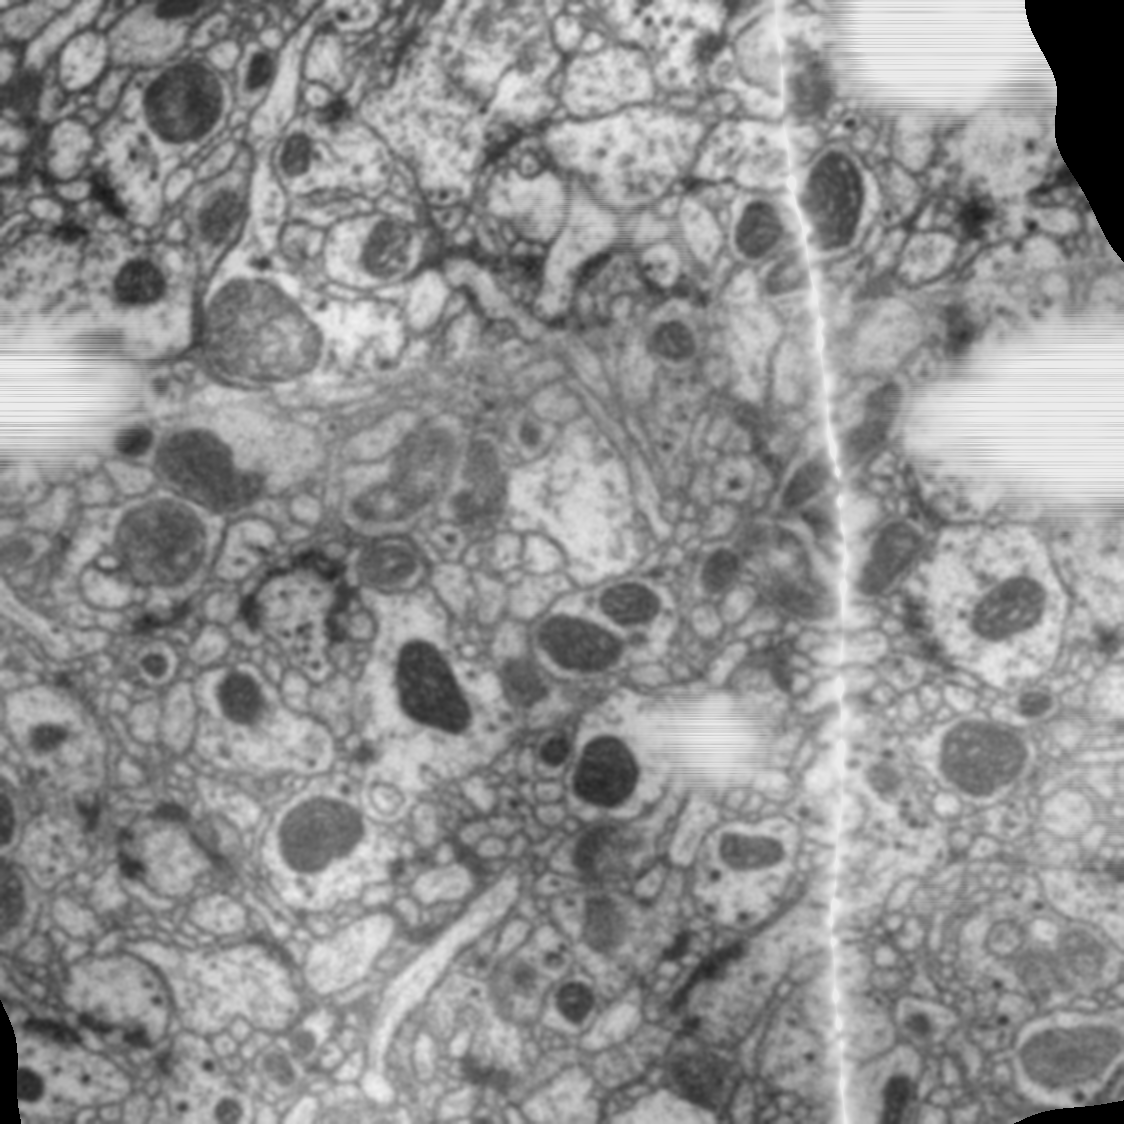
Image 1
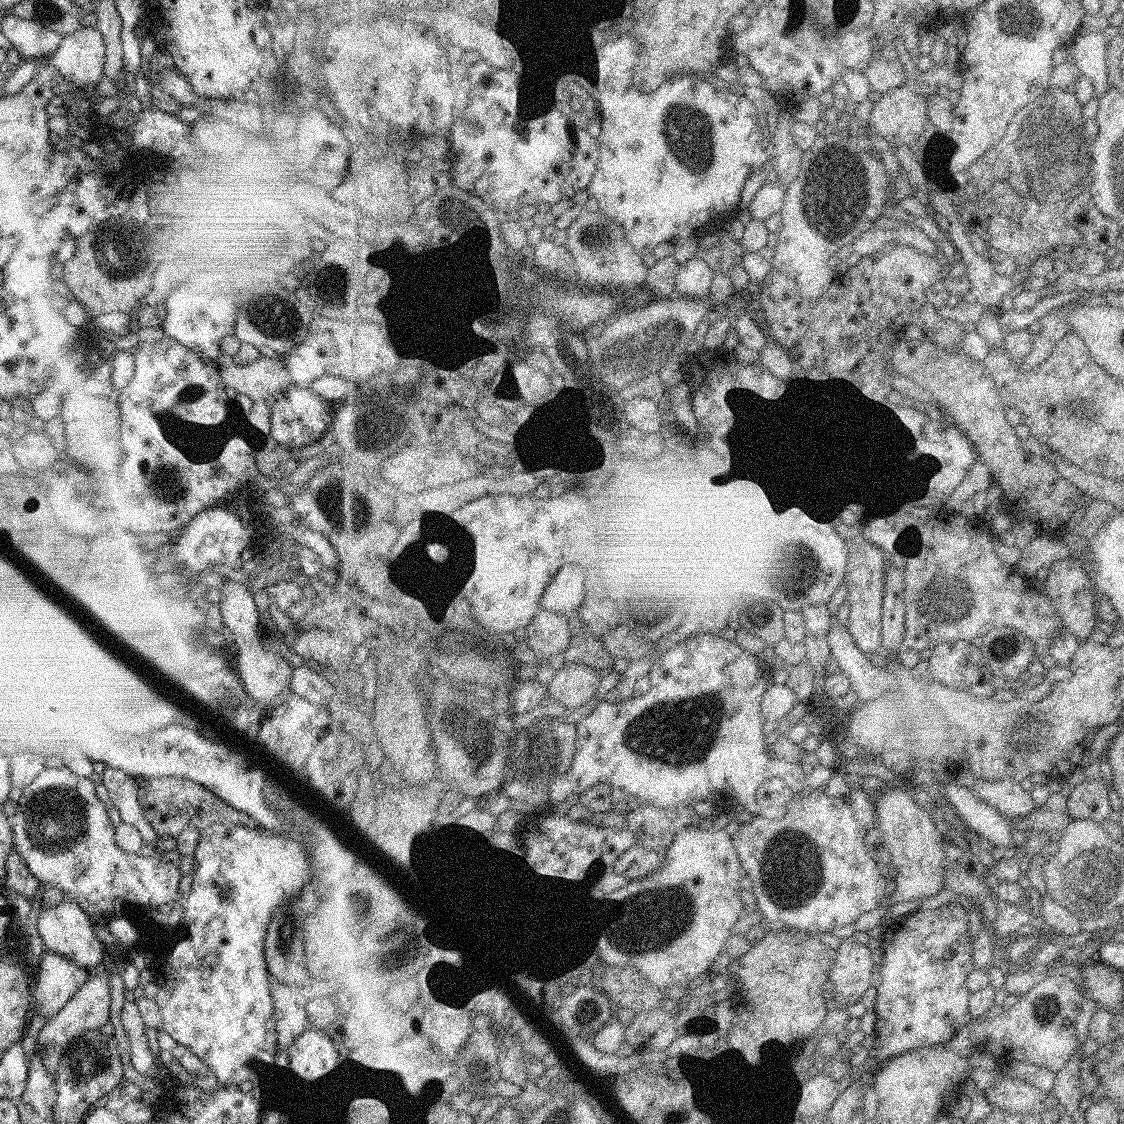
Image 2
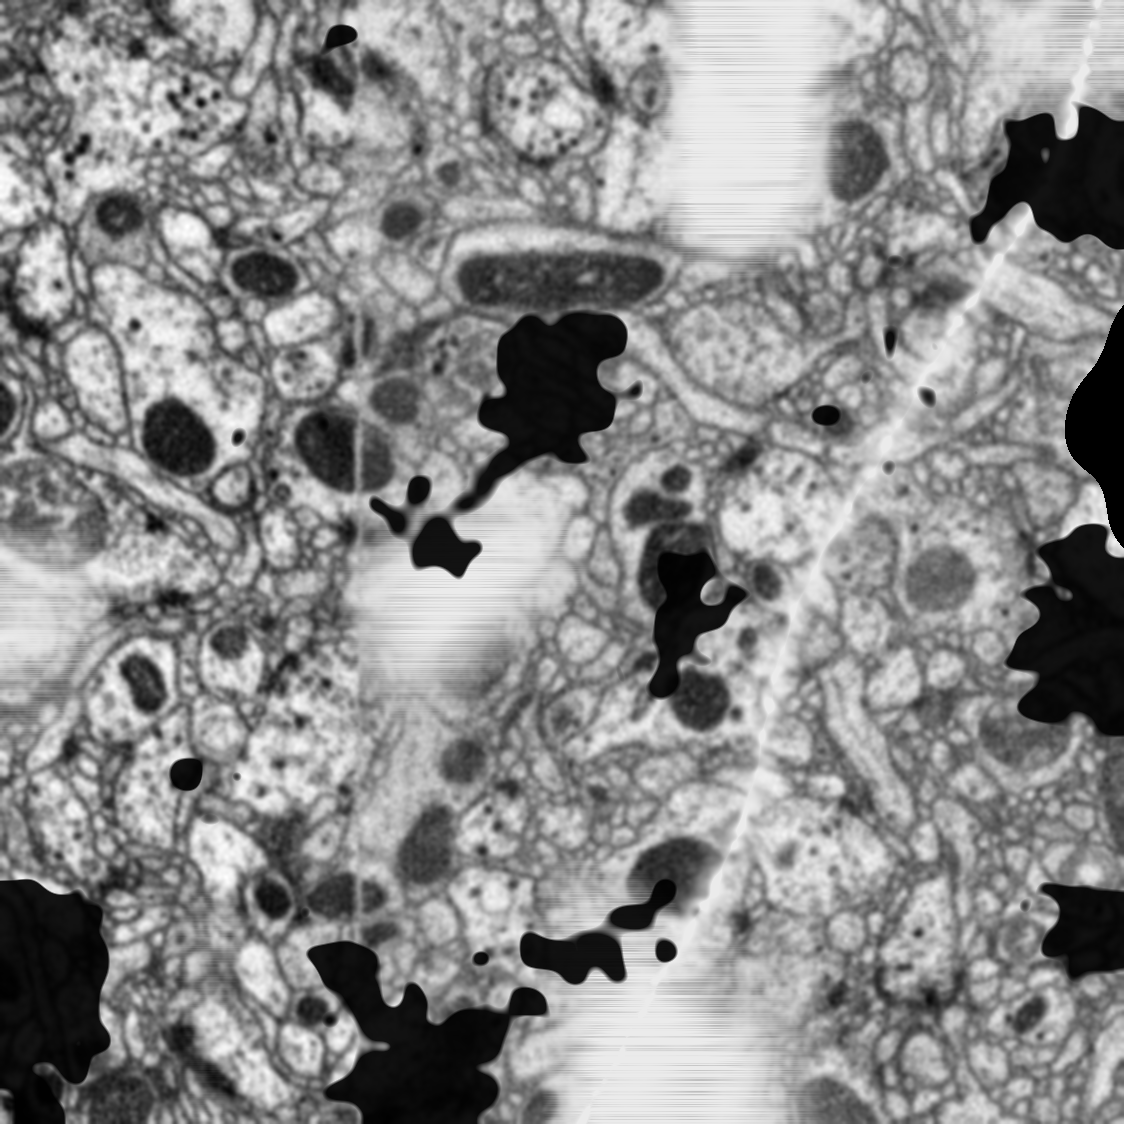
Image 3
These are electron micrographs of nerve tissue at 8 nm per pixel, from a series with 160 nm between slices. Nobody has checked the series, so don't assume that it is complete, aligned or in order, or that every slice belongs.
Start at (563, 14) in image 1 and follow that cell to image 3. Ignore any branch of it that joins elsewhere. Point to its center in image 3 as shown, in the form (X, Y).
(48, 421)

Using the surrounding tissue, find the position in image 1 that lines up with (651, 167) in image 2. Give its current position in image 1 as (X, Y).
(980, 583)

